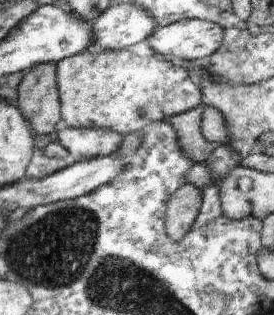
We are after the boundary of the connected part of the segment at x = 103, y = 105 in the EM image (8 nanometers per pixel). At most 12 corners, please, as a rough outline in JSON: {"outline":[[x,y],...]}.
{"outline":[[159,53],[56,66],[67,127],[138,133],[203,104]]}

